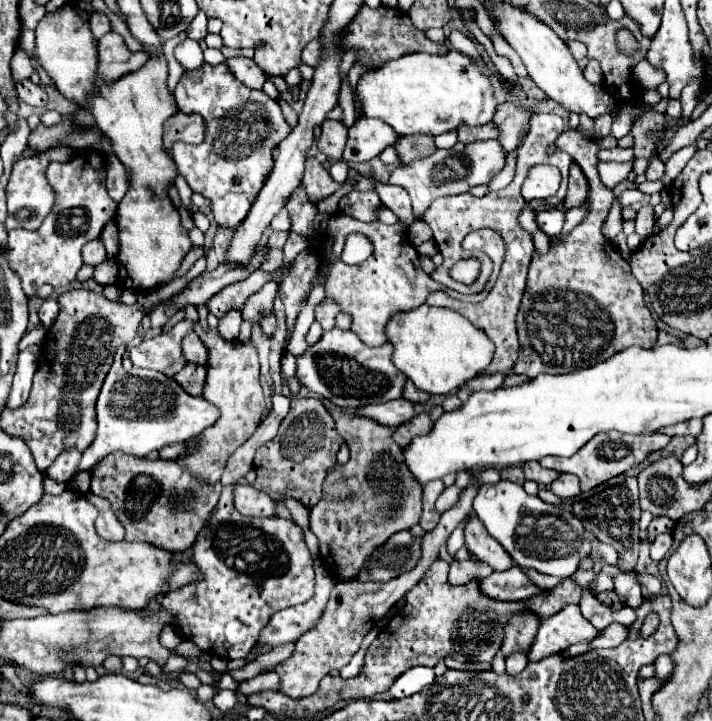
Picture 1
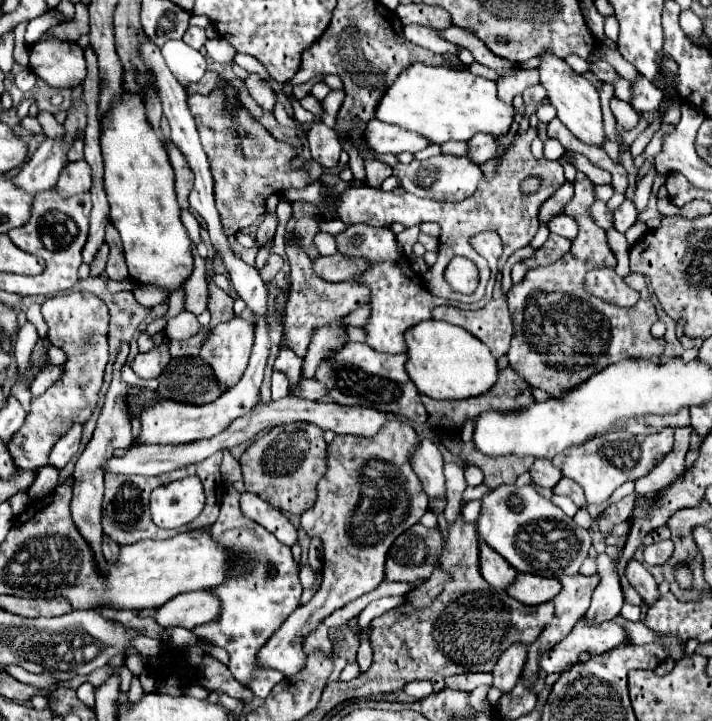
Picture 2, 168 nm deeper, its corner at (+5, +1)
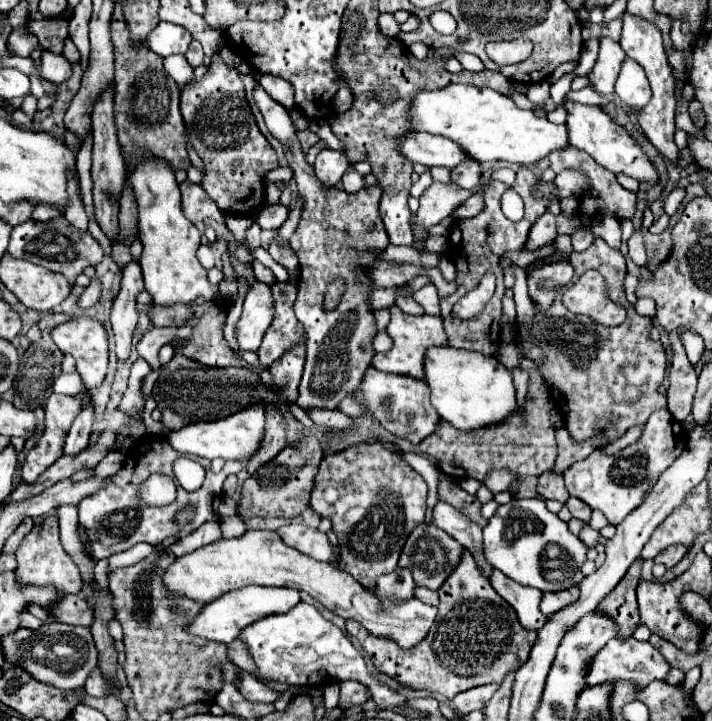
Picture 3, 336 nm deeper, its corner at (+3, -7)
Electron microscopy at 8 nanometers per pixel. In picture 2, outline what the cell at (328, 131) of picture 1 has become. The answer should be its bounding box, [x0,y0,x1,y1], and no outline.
[307,121,341,169]

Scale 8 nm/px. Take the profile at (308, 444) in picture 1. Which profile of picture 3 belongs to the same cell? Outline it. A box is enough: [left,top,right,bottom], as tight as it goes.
[237,437,323,521]

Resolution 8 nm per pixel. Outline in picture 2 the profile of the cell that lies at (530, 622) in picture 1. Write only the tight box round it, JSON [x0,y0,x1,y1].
[493,645,527,693]

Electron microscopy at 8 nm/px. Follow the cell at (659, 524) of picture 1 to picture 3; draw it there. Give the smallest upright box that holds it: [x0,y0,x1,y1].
[653,545,691,569]

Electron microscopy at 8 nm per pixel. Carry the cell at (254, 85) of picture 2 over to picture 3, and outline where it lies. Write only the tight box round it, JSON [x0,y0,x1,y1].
[253,85,389,411]

